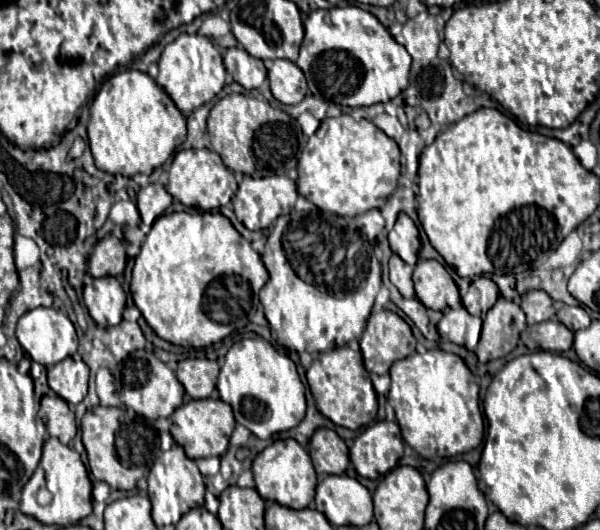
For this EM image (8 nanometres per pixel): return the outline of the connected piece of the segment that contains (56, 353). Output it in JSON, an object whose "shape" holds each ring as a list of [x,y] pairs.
{"shape":[[[35,308],[25,312],[19,322],[17,322],[17,340],[23,346],[23,350],[29,352],[29,356],[33,358],[33,362],[39,362],[43,366],[55,366],[57,362],[61,362],[67,356],[75,356],[77,354],[77,332],[73,322],[67,318],[67,314],[63,314],[61,310],[55,308]]]}

